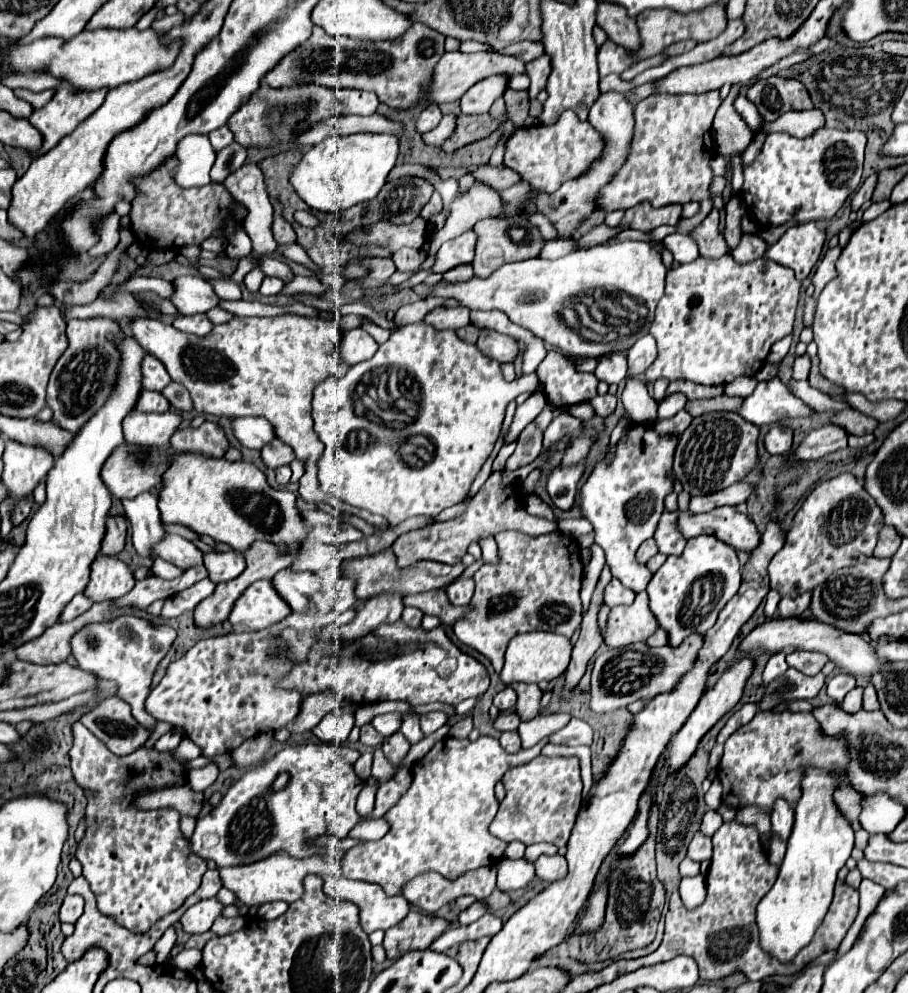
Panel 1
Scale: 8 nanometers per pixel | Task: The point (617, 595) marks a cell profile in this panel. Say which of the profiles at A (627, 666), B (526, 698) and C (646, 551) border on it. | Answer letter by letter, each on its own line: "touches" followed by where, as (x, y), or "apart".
A: apart
B: apart
C: apart

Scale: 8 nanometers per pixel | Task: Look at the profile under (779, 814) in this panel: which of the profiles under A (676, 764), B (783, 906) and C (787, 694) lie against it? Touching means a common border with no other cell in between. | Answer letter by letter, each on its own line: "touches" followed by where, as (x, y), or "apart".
A: apart
B: touches (792, 824)
C: apart

